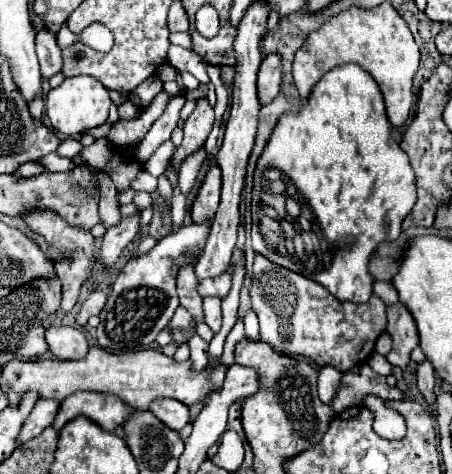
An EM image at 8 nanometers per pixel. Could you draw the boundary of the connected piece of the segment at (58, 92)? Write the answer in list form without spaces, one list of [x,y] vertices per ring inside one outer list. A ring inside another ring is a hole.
[[[76,75],[76,77],[66,77],[62,85],[54,87],[46,95],[46,117],[50,125],[70,137],[78,137],[84,129],[98,127],[106,121],[108,109],[110,109],[110,95],[108,89],[94,77],[88,75]]]

